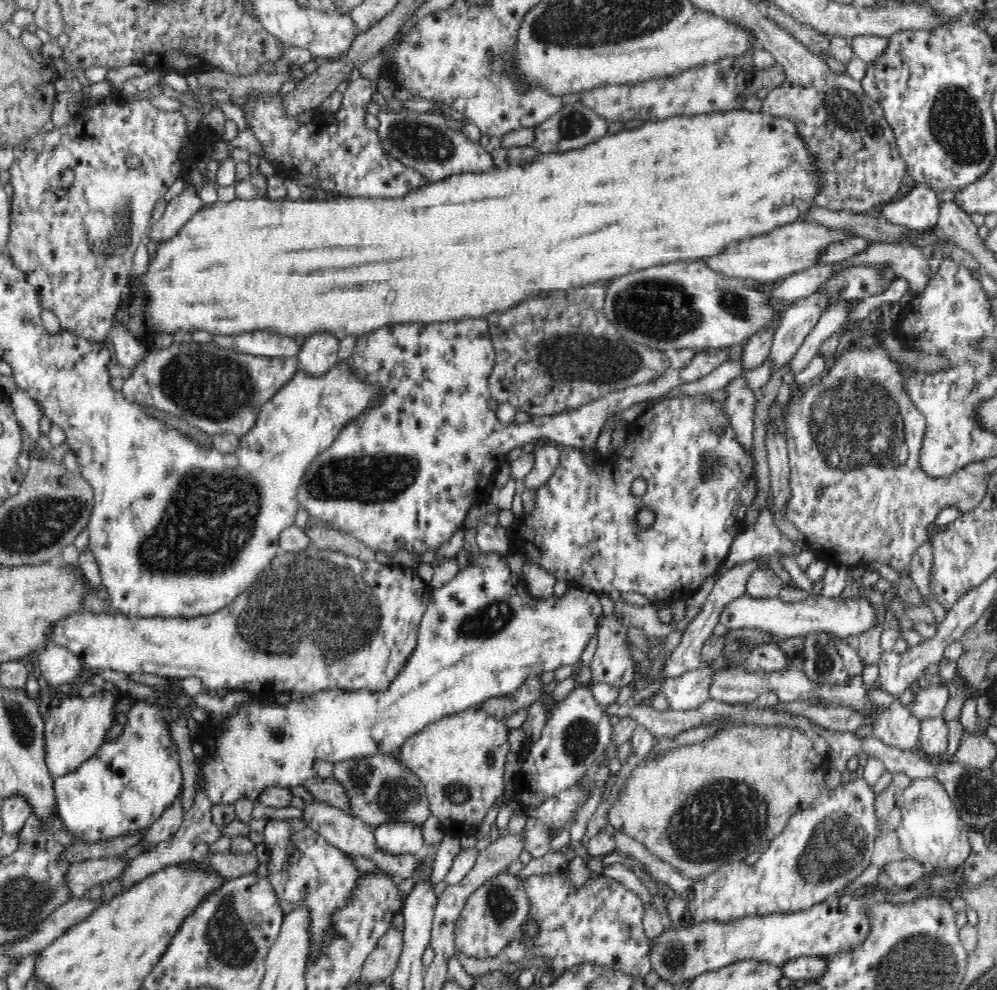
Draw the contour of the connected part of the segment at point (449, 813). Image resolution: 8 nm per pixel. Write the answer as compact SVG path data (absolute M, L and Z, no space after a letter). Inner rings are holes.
M470 708L462 712L452 713L428 724L402 744L394 758L408 768L424 786L431 815L436 816L441 827L451 835L454 832L466 832L479 826L492 802L505 792L503 780L506 756L508 756L508 731L505 721L490 716L480 708Z

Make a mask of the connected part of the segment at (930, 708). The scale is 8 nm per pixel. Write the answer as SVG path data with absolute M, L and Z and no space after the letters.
M934 679L930 681L925 690L915 695L916 702L909 709L919 720L943 715L948 699L951 698L948 684L938 683Z

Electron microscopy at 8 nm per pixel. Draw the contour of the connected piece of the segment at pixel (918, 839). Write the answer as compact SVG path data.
M934 777L912 779L903 790L902 802L897 804L897 799L895 801L895 806L901 811L901 824L896 831L899 850L902 850L909 860L922 863L930 870L933 868L959 868L966 860L967 854L970 854L968 825L962 821L956 805L944 789L944 785Z

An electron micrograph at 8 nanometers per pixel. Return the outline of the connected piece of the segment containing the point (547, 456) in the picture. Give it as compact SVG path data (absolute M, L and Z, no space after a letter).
M559 444L556 447L544 445L533 450L535 463L532 470L520 480L523 489L530 489L536 492L553 475L559 463Z

